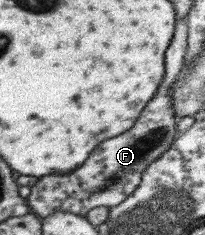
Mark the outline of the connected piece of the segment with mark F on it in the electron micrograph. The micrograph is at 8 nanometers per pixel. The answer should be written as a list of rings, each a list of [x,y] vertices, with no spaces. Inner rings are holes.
[[[188,17],[177,21],[176,33],[170,44],[170,53],[166,55],[166,77],[162,89],[156,93],[154,101],[145,107],[142,115],[131,130],[120,135],[108,138],[94,149],[94,153],[80,169],[70,175],[50,175],[42,177],[30,194],[30,203],[33,211],[43,219],[54,215],[55,212],[71,211],[84,217],[98,207],[113,208],[126,201],[132,193],[137,191],[142,183],[143,175],[150,165],[160,160],[171,148],[171,145],[184,133],[178,129],[177,120],[180,118],[172,102],[172,88],[176,81],[183,77],[184,63],[189,48]]]

